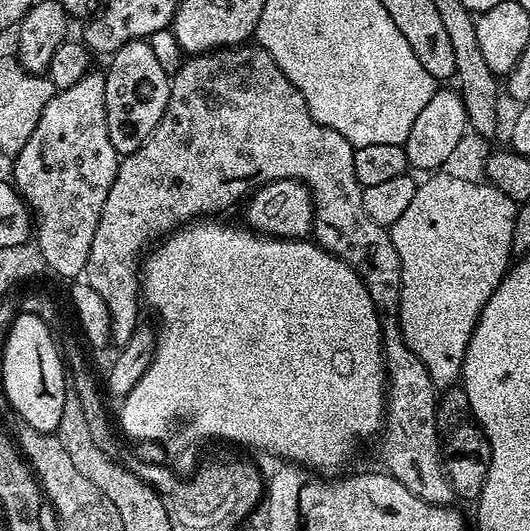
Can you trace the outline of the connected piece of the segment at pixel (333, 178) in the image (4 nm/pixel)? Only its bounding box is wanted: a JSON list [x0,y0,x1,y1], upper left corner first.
[82,43,457,506]

